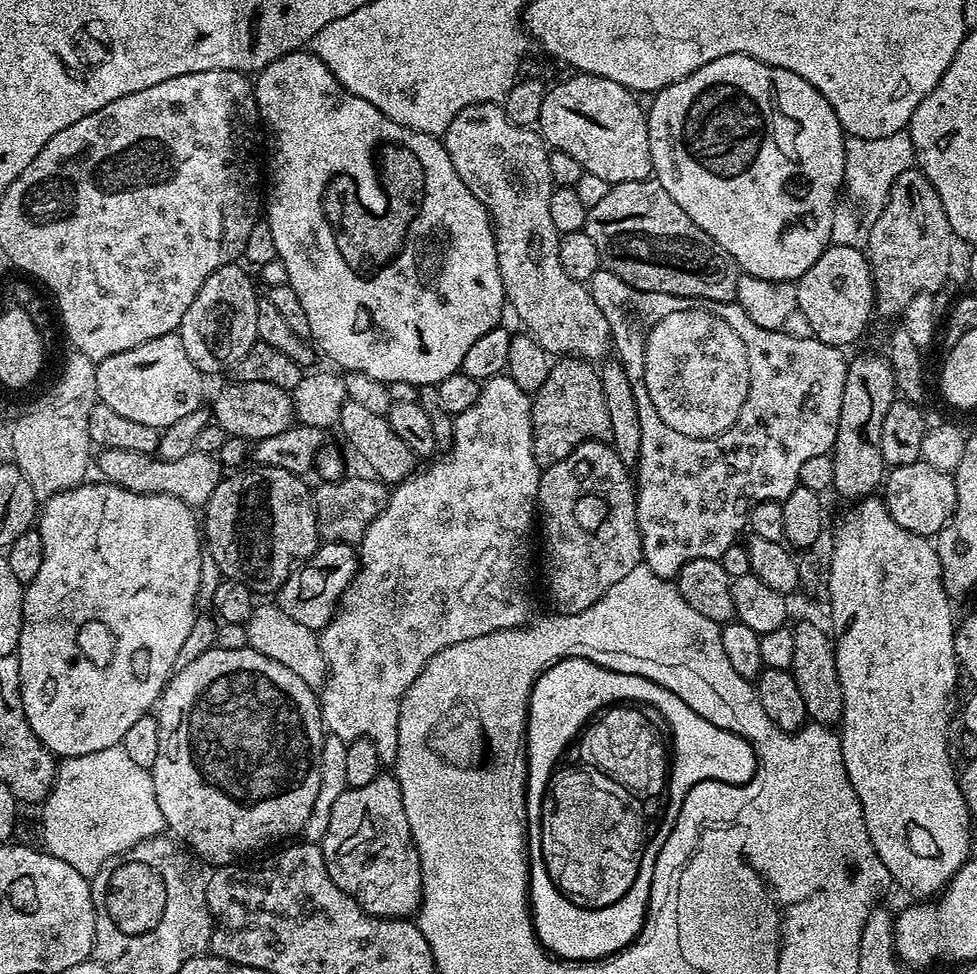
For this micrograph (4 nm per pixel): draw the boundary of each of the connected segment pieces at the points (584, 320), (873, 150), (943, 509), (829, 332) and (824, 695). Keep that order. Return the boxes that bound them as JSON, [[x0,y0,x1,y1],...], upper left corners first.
[[442,102,610,362],[843,130,916,218],[882,459,956,538],[795,244,874,344],[790,620,844,726]]

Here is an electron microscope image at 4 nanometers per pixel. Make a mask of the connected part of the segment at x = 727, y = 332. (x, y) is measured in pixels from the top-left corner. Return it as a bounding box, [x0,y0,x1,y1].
[644,309,749,439]

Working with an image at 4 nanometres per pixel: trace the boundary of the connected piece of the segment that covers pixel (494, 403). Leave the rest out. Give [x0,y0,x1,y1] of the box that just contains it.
[318,374,542,761]

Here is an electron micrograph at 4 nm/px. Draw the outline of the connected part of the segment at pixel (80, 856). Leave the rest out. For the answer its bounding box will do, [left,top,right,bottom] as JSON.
[40,745,166,878]

